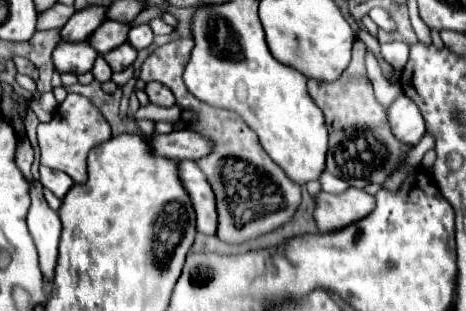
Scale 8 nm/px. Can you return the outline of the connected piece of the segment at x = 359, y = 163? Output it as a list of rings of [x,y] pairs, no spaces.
[[[355,40],[351,64],[339,80],[331,84],[315,80],[307,82],[307,92],[325,114],[329,128],[327,172],[355,188],[365,188],[367,184],[383,184],[395,170],[403,146],[393,138],[387,124],[385,108],[373,96],[373,86],[365,74],[365,52],[367,46],[361,40]]]

